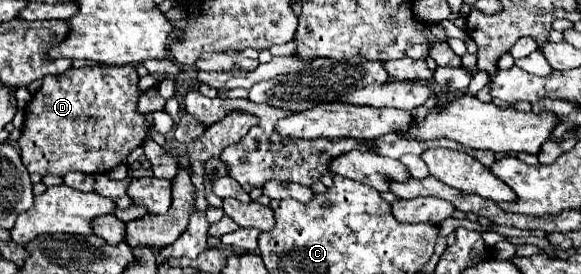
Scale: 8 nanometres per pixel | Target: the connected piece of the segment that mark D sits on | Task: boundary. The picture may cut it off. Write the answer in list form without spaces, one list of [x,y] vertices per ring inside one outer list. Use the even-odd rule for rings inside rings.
[[[134,65],[122,67],[82,67],[70,69],[62,75],[48,75],[44,77],[44,85],[36,91],[26,105],[24,113],[24,127],[22,137],[18,139],[22,163],[28,173],[38,175],[66,175],[68,171],[82,171],[82,173],[108,173],[110,169],[126,163],[130,151],[140,147],[152,127],[150,115],[140,115],[136,111],[136,103],[140,97],[138,89],[138,75]]]

